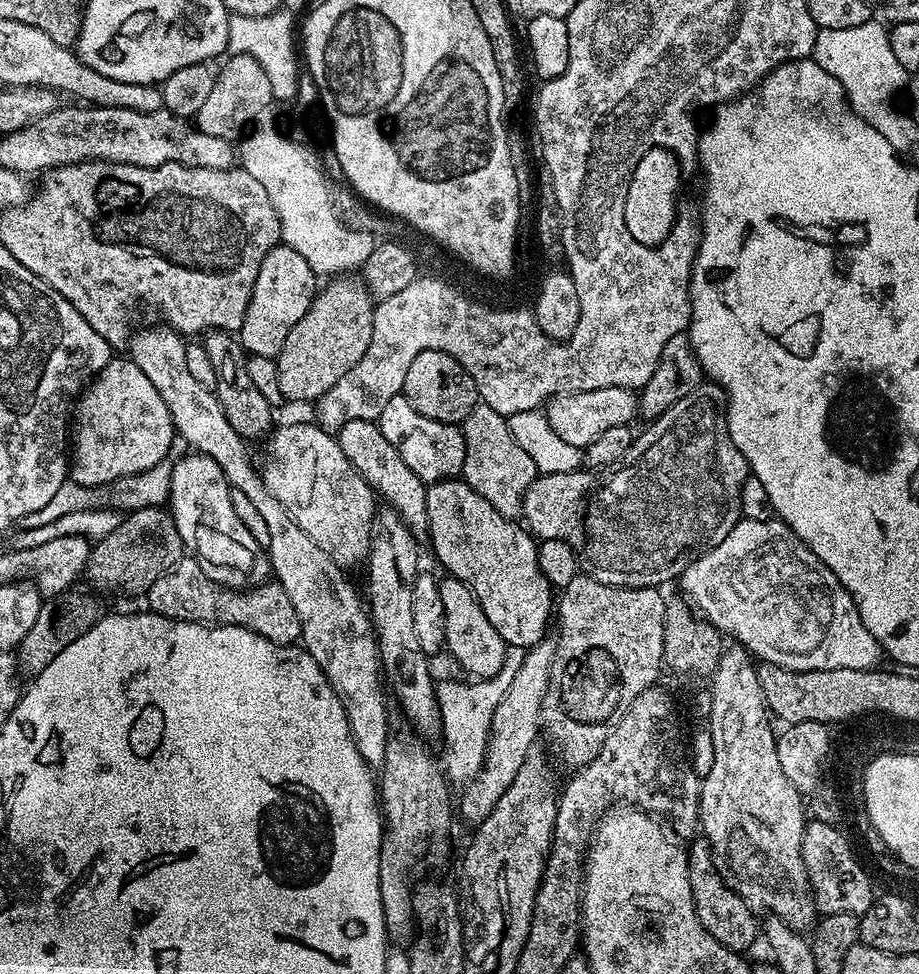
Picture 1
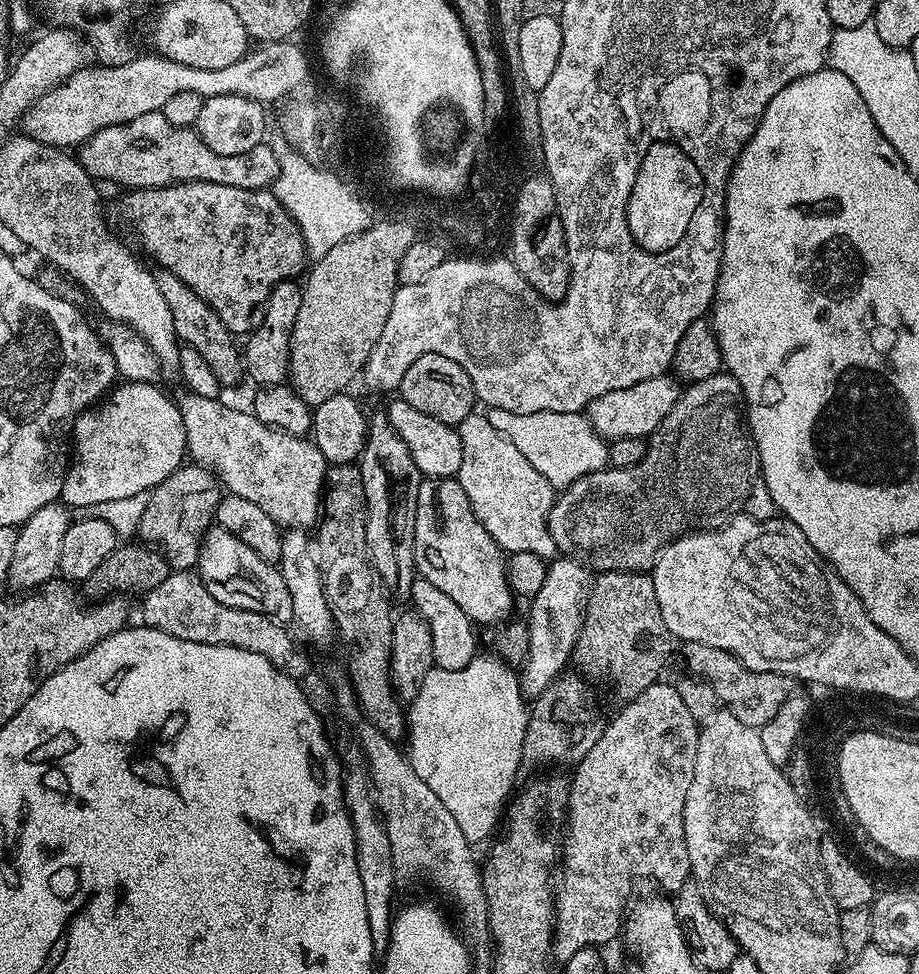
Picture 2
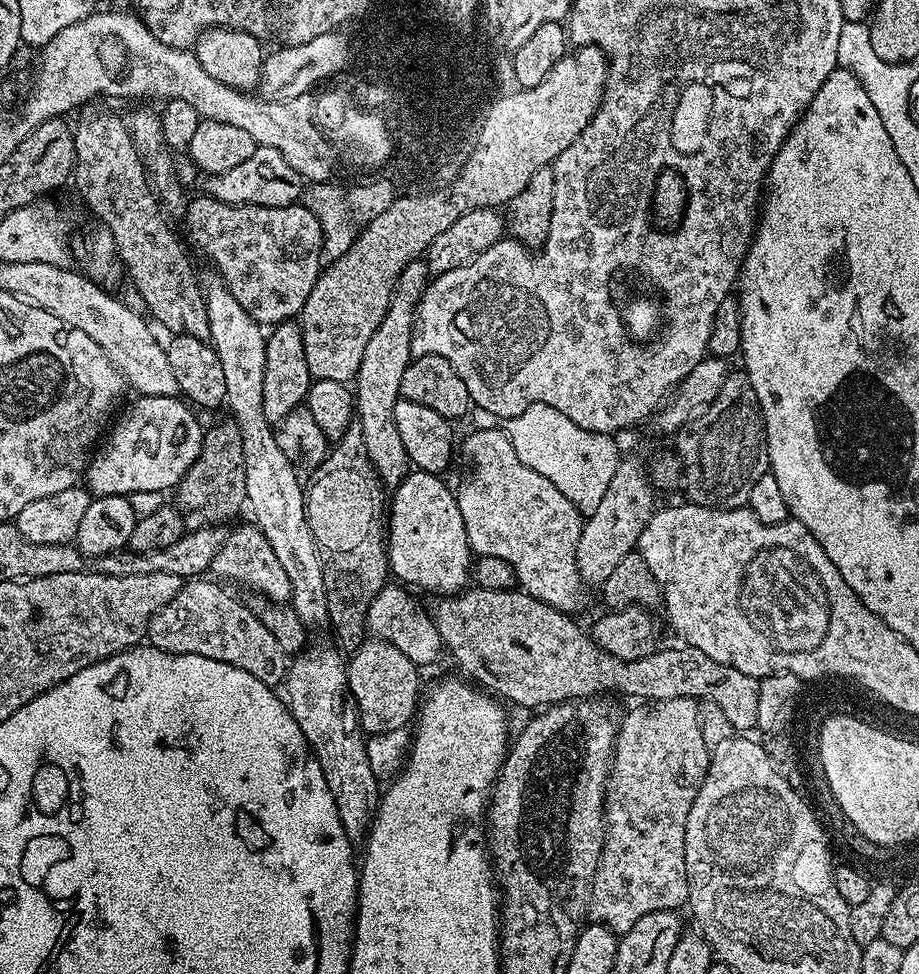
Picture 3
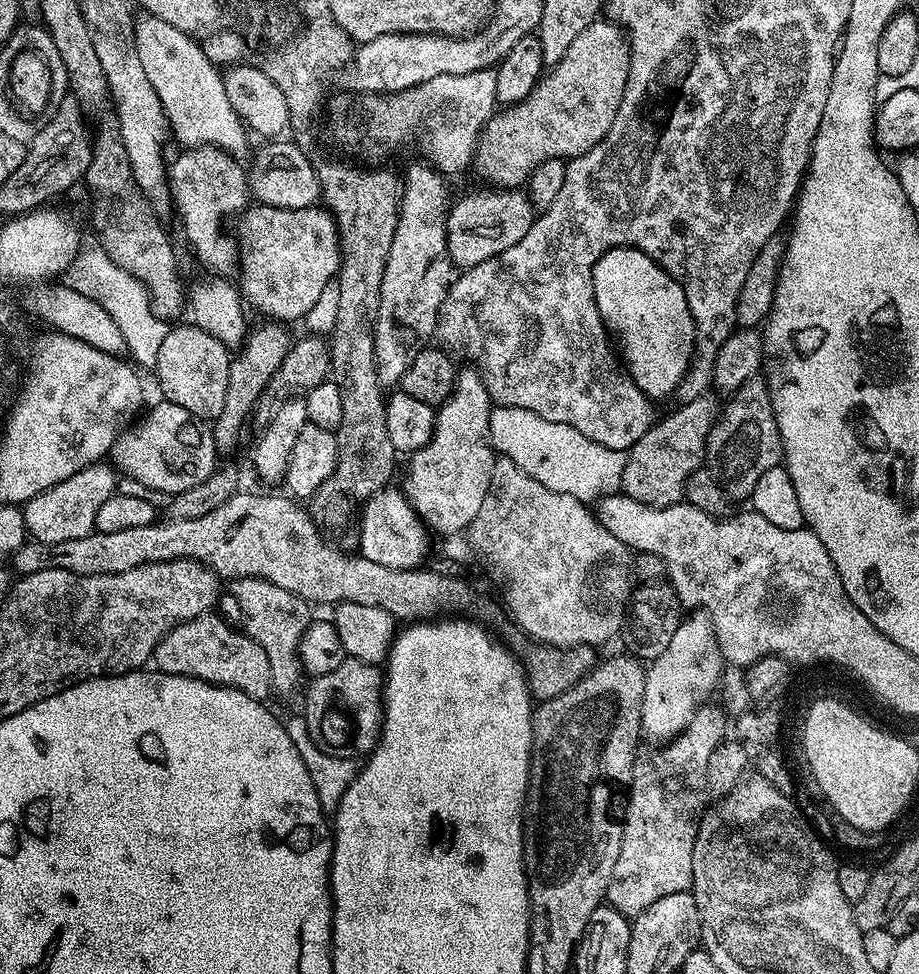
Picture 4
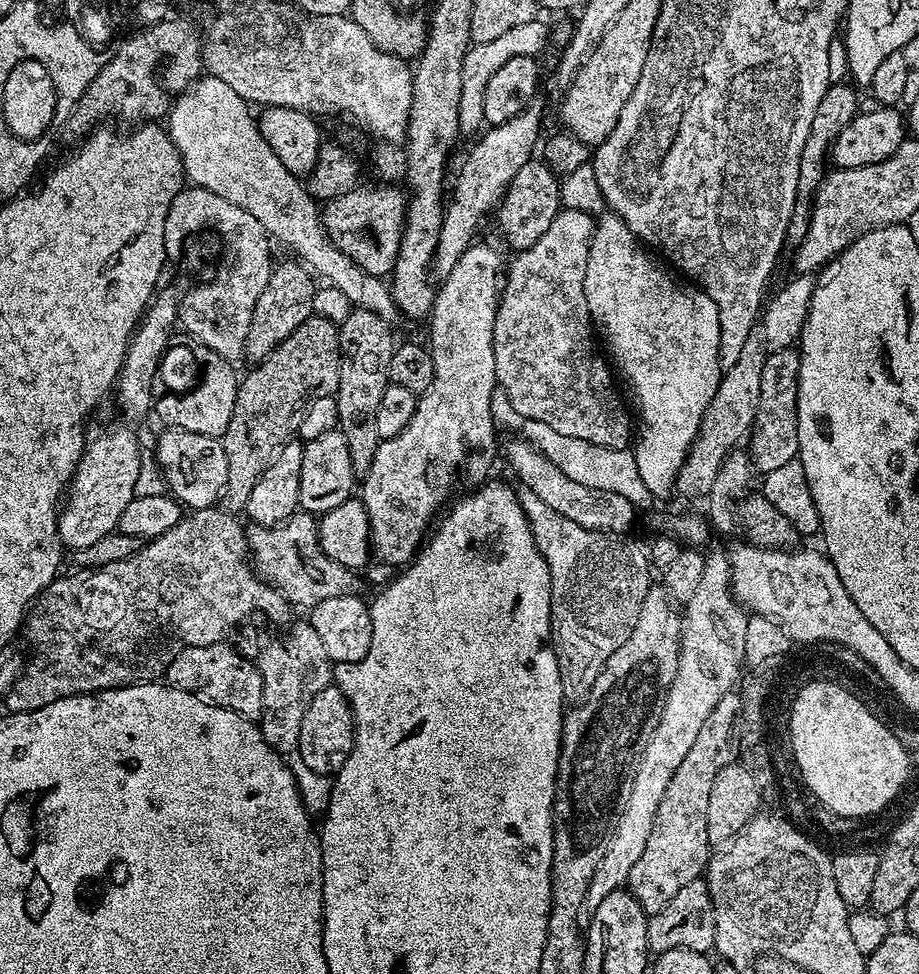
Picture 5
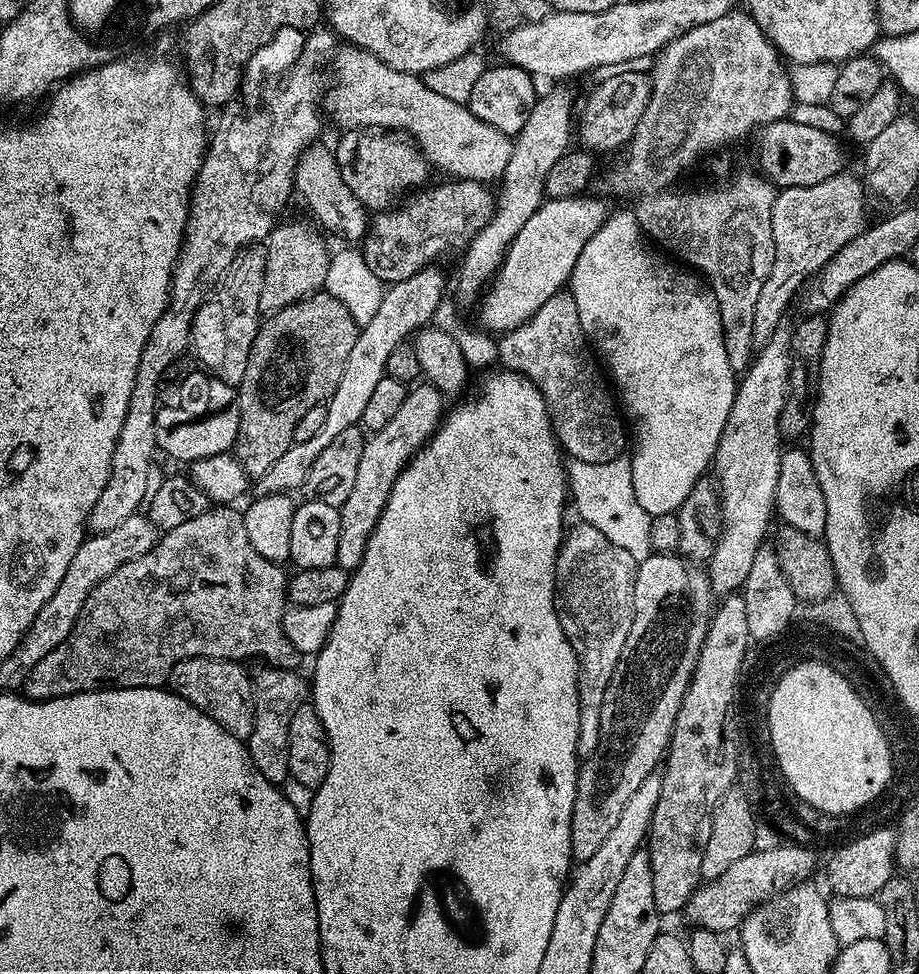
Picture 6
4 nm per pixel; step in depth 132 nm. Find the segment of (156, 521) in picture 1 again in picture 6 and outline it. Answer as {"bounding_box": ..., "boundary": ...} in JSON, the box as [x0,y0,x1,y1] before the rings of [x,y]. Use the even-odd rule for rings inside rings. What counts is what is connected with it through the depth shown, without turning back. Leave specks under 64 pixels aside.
{"bounding_box":[261,222,330,313],"boundary":[[[280,222],[268,235],[264,248],[266,266],[262,278],[261,313],[277,312],[323,289],[330,259],[330,247],[328,248],[327,242],[323,240],[325,237],[315,227],[312,228],[307,228],[304,224]]]}

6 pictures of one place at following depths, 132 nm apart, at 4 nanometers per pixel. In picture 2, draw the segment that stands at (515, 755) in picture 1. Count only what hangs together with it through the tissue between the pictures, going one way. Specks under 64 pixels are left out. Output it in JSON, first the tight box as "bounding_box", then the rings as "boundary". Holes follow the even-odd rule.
{"bounding_box":[519,558,594,698],"boundary":[[[556,558],[547,565],[547,573],[542,588],[530,598],[532,609],[528,612],[526,623],[528,626],[528,654],[522,661],[524,672],[519,673],[520,690],[525,697],[535,698],[541,696],[556,677],[565,671],[564,668],[573,659],[576,651],[576,640],[584,625],[584,603],[588,600],[588,591],[592,589],[594,576],[585,565],[567,558]]]}

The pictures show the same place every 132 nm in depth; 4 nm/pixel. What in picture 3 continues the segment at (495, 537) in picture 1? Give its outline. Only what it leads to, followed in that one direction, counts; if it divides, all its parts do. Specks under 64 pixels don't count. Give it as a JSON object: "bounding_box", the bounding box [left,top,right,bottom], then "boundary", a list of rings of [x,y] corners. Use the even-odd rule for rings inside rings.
{"bounding_box":[386,470,470,594],"boundary":[[[412,470],[394,490],[386,526],[388,566],[391,575],[405,585],[417,584],[428,592],[440,592],[436,594],[455,594],[469,587],[470,549],[466,538],[466,522],[462,522],[462,510],[456,501],[457,493],[453,489],[451,492],[440,480],[443,479],[437,473]]]}

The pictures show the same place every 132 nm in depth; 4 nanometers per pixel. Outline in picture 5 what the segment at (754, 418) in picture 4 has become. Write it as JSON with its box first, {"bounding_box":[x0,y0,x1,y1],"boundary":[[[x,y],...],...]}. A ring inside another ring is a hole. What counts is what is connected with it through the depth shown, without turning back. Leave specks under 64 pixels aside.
{"bounding_box":[750,347,800,474],"boundary":[[[795,347],[777,352],[768,352],[762,366],[762,394],[758,394],[758,414],[752,426],[750,455],[757,473],[763,474],[781,468],[782,465],[797,459],[800,455],[798,446],[798,378],[800,377],[800,353]]]}

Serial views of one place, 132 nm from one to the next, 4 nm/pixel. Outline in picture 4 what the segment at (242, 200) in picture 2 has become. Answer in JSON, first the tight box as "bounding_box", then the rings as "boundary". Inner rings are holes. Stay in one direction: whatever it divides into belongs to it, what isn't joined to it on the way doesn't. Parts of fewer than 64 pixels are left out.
{"bounding_box":[238,204,340,322],"boundary":[[[260,204],[249,207],[239,220],[238,248],[241,256],[238,260],[238,288],[243,299],[251,307],[253,304],[264,318],[271,318],[276,322],[303,321],[310,306],[318,302],[318,294],[322,294],[322,290],[326,290],[326,286],[337,279],[340,270],[340,229],[336,227],[335,216],[323,206],[275,208],[269,204]]]}

